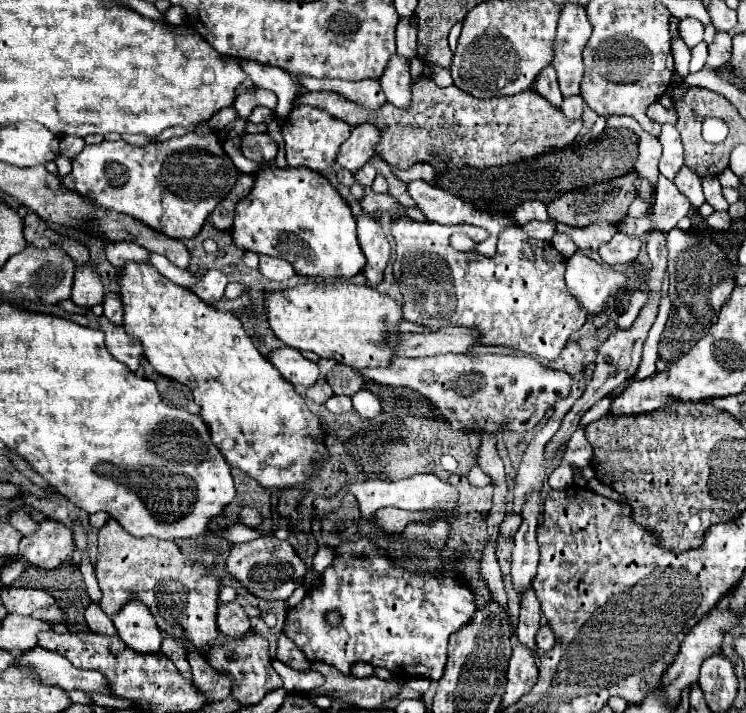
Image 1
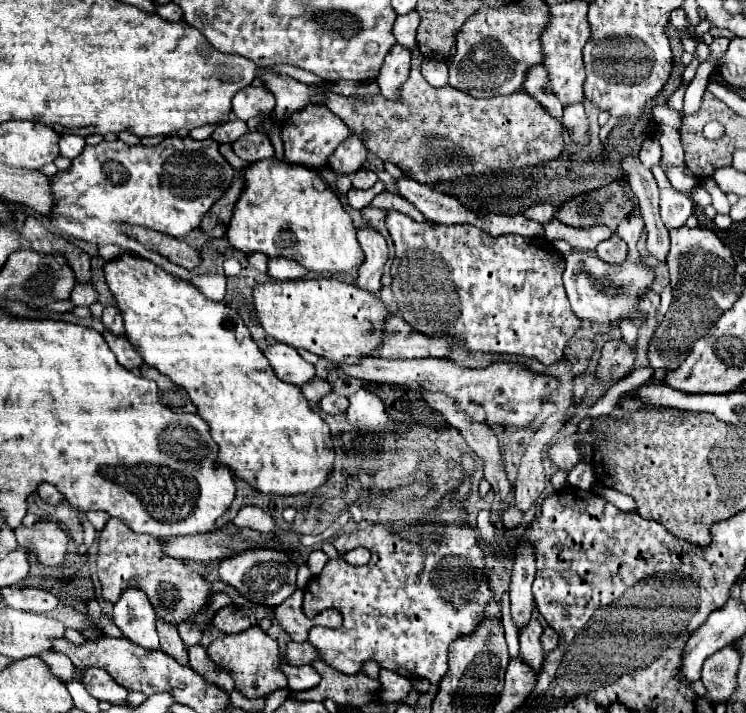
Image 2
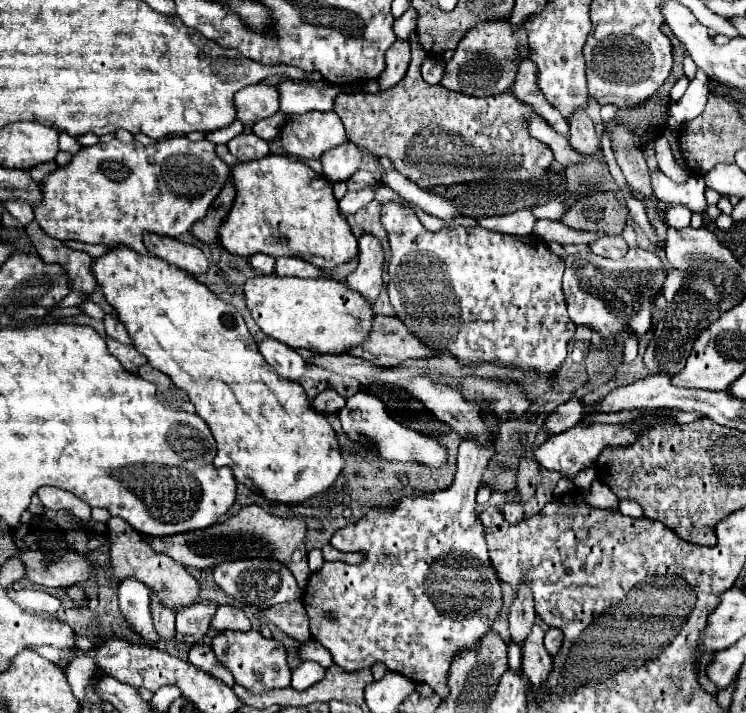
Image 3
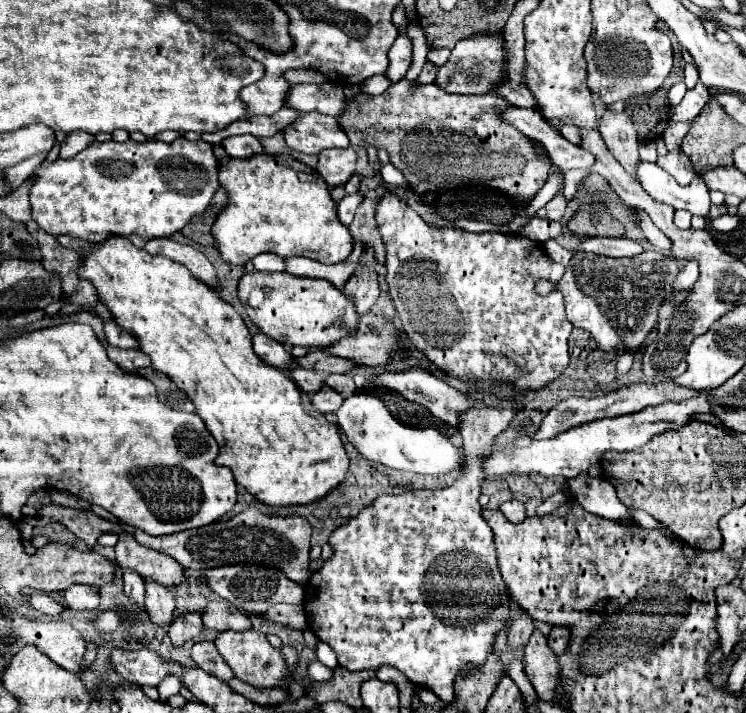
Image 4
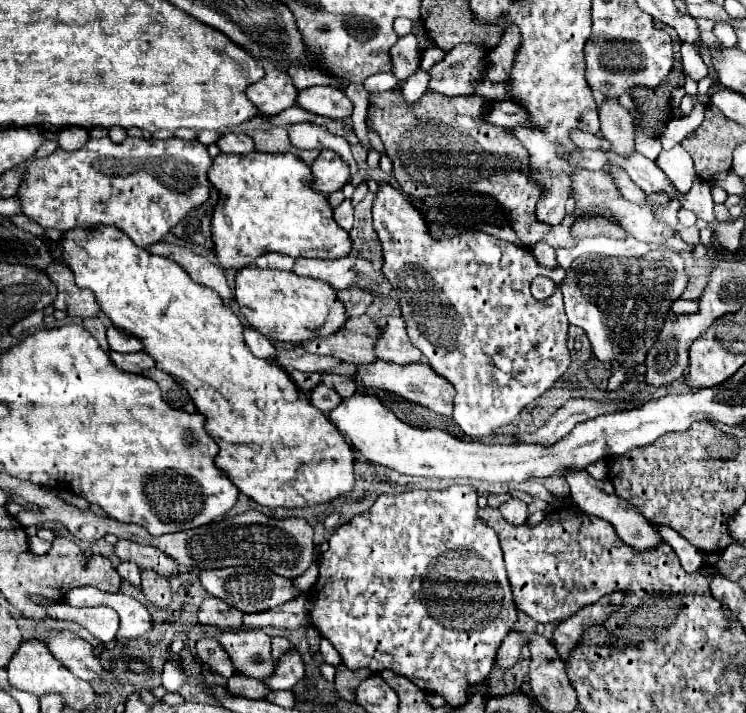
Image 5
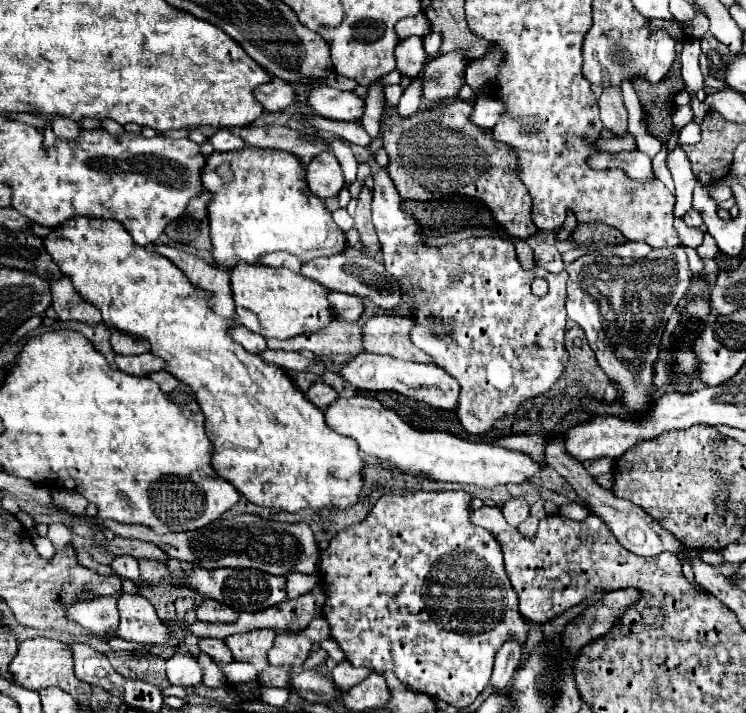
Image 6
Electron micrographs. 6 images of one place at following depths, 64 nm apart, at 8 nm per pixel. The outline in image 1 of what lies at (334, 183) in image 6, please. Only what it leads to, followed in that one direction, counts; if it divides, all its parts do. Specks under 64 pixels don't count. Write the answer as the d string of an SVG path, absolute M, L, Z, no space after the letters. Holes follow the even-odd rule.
M360 124L352 128L350 138L340 146L336 156L338 166L356 174L356 170L360 170L374 156L376 142L380 142L380 132L372 124Z

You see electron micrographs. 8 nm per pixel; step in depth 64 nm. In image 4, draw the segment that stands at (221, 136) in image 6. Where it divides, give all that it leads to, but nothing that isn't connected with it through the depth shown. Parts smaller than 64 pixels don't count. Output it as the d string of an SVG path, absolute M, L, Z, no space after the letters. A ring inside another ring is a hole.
M252 134L242 136L228 136L222 140L222 148L232 158L250 158L254 154L262 154L262 146Z

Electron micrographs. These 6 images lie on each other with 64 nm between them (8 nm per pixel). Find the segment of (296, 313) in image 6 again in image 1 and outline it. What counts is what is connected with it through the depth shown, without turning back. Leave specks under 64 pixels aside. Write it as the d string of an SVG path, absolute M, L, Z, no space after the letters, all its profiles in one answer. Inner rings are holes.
M298 284L264 296L268 326L286 346L332 358L356 370L388 366L392 344L386 344L386 318L402 318L400 306L376 288L354 284Z

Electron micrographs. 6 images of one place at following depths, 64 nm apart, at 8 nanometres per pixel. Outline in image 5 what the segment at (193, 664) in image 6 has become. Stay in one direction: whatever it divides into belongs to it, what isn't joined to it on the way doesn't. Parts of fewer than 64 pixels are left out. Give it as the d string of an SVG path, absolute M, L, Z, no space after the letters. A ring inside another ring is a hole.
M168 660L164 664L164 672L162 672L162 686L168 690L168 692L178 692L178 688L186 682L188 674L184 672L182 664L180 662L174 662L174 660Z

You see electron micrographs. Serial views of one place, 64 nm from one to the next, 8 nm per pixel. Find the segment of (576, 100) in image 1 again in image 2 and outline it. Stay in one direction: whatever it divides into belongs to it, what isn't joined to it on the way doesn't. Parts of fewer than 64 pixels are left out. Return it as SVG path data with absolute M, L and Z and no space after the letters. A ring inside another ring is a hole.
M572 104L564 108L564 126L570 130L570 140L578 146L586 146L590 142L588 136L588 118L582 104Z

